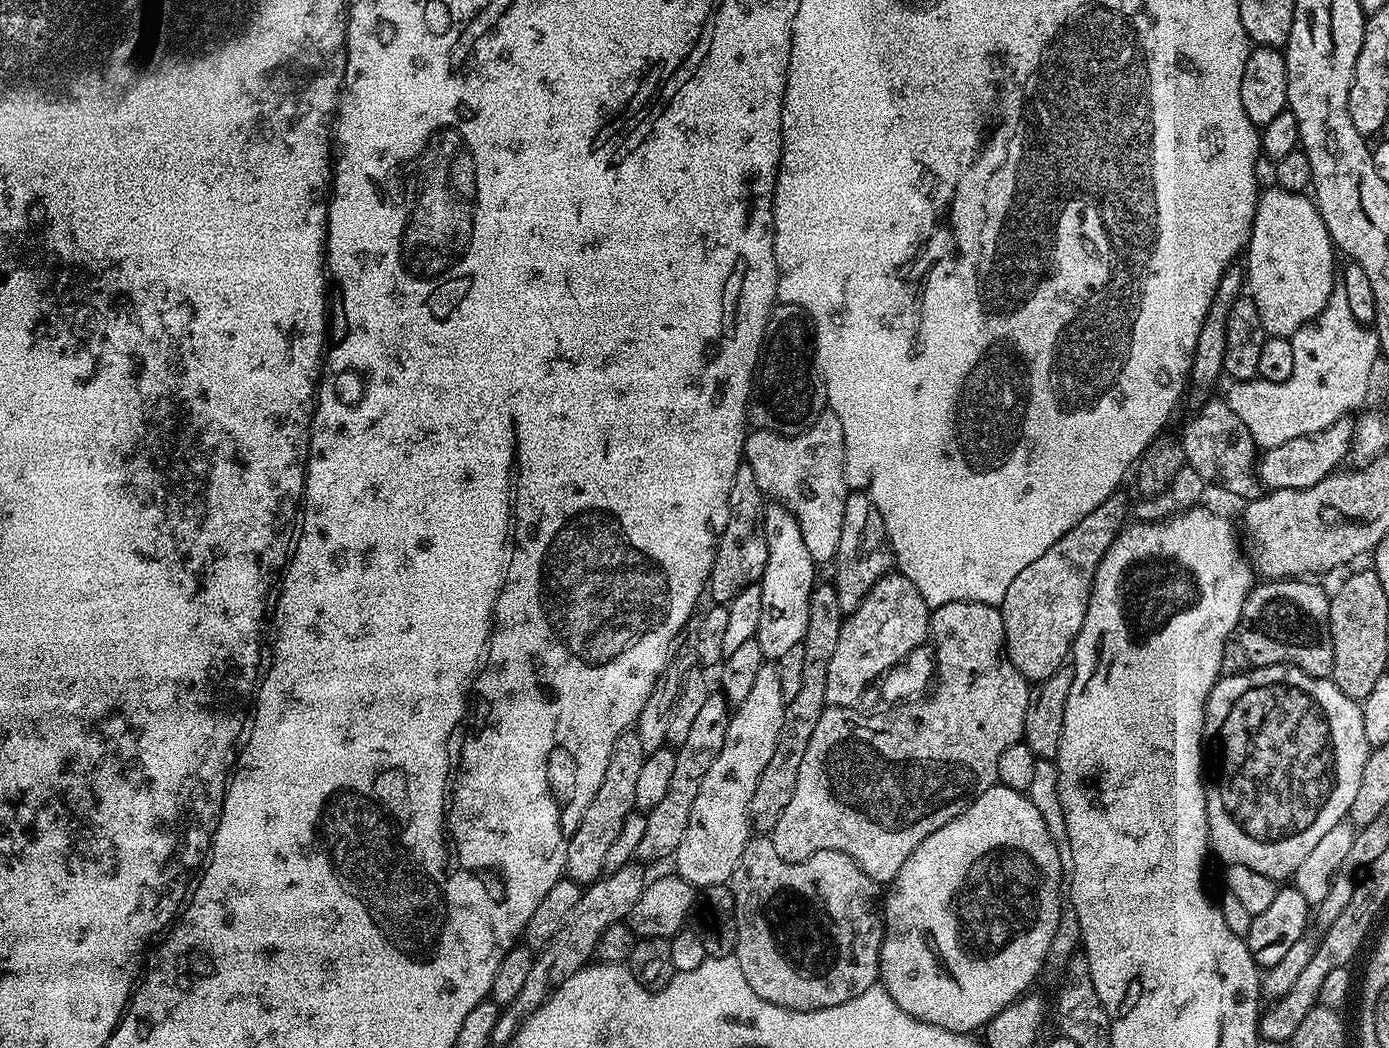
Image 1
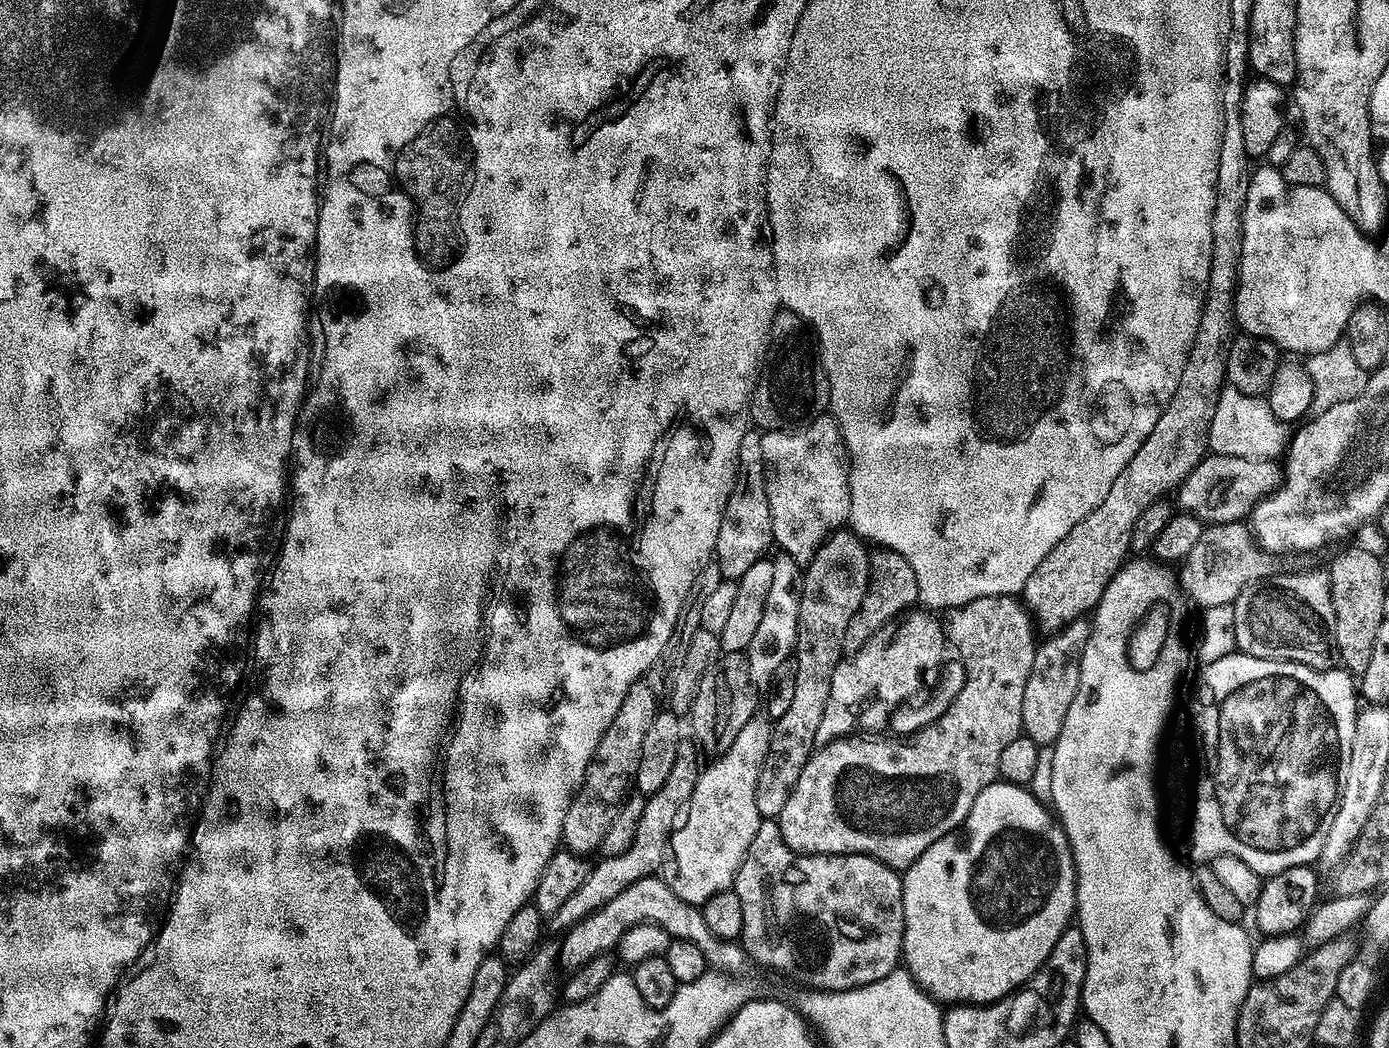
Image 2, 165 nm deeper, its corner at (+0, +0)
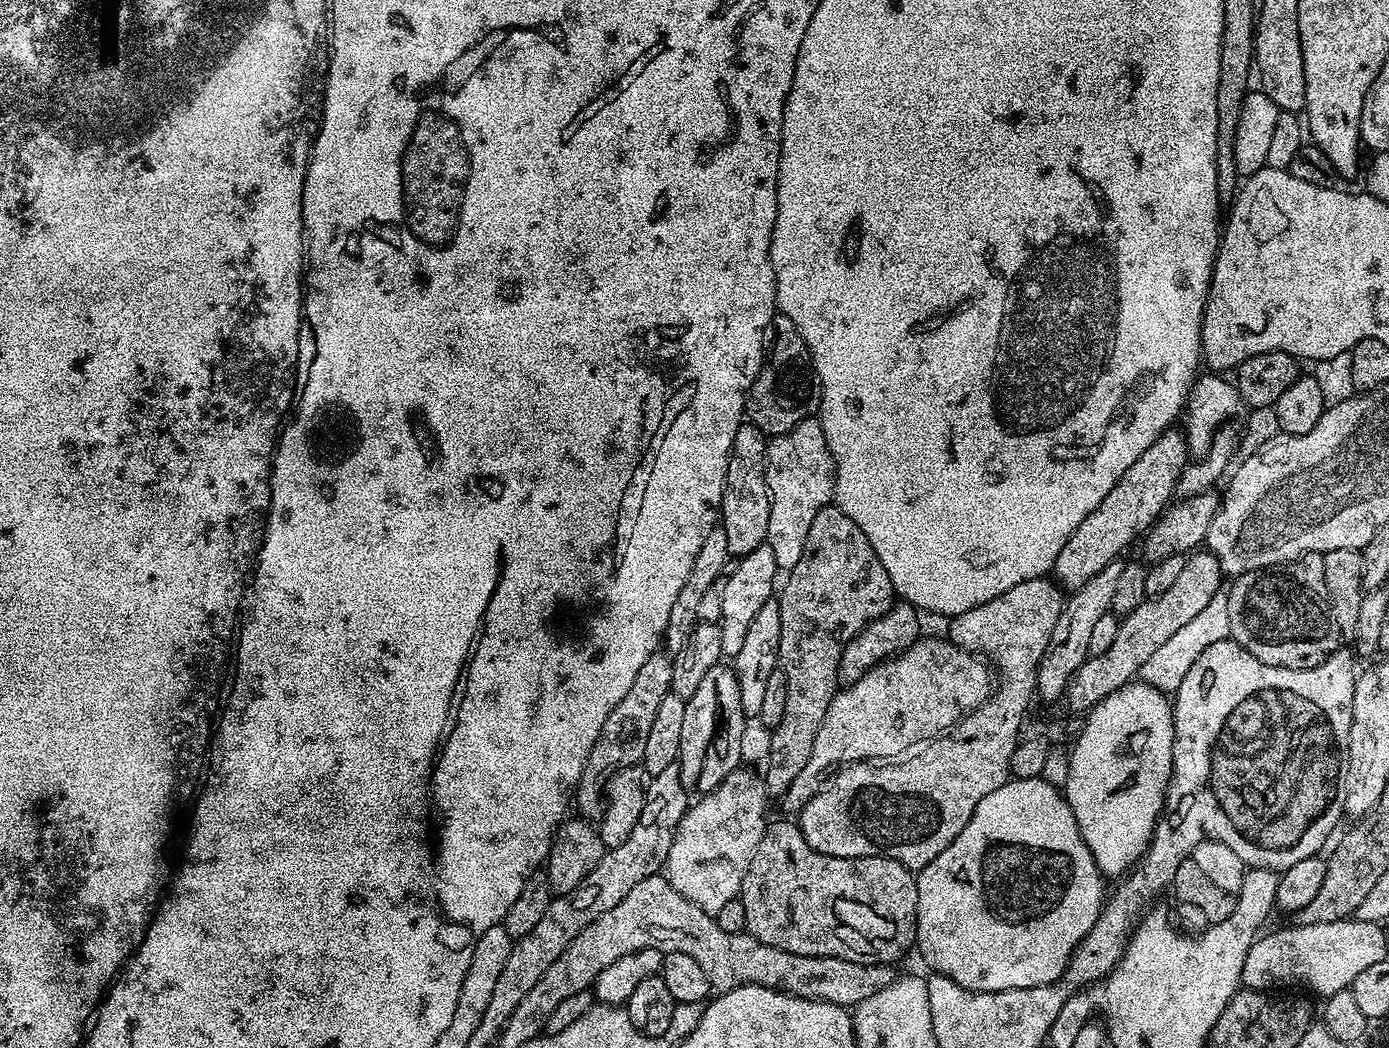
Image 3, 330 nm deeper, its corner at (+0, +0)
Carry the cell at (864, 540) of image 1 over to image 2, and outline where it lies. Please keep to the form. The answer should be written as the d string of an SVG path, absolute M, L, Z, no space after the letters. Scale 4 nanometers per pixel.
M880 548L876 553L873 551L868 570L868 589L862 598L862 606L858 606L854 618L850 618L850 626L846 626L844 652L848 654L857 652L873 634L891 625L919 599L918 578L914 578L914 570L910 568L910 562L906 562L902 554L892 552L889 548Z

